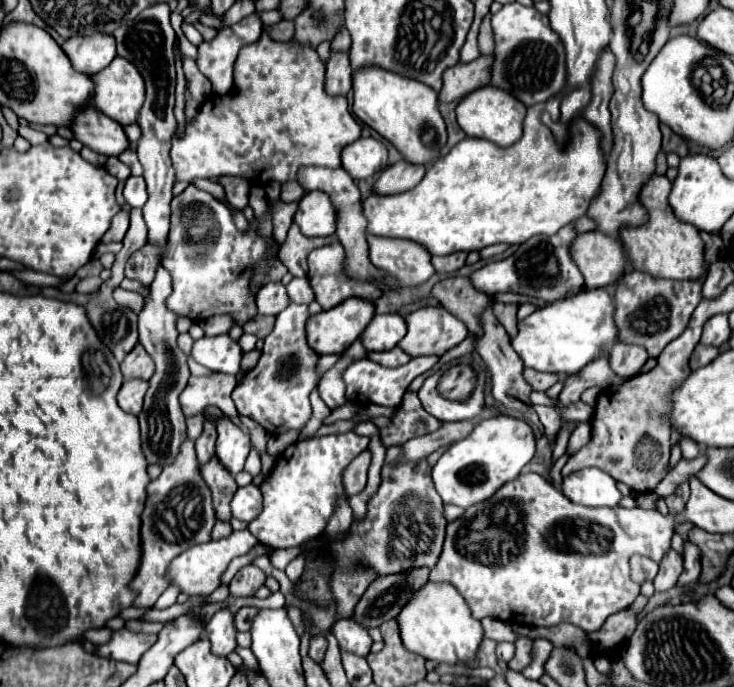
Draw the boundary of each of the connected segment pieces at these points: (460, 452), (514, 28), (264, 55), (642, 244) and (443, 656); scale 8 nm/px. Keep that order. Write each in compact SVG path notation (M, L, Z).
M497 415L479 423L473 433L453 443L433 467L433 483L443 503L457 507L471 507L489 499L503 483L513 481L521 469L535 455L533 429L523 421L509 415Z
M509 3L493 15L491 25L495 31L495 63L491 85L509 91L527 107L547 101L565 87L565 47L559 35L551 29L547 15L539 13L535 7Z
M265 31L261 33L261 37L251 43L251 45L245 45L241 47L239 51L239 57L233 65L233 89L227 93L227 95L211 95L208 96L201 105L199 115L195 119L193 125L187 125L187 133L183 139L173 139L173 147L171 147L171 161L173 161L173 167L175 167L175 173L177 173L177 179L181 181L191 181L195 177L219 177L219 175L237 175L241 179L247 179L251 185L267 185L271 181L277 181L277 183L285 183L285 181L295 181L291 179L291 169L297 169L297 167L329 167L329 169L335 169L341 165L341 149L353 141L357 141L361 137L361 127L357 125L357 121L351 117L349 109L347 109L347 99L345 97L333 97L329 95L325 89L323 89L323 83L325 83L325 65L321 63L315 47L311 45L303 45L303 43L297 43L297 41L287 41L287 43L281 43L281 41L273 41Z
M653 175L653 179L641 191L641 203L649 211L649 223L637 229L623 229L621 241L627 251L627 259L631 259L631 267L641 273L649 273L655 279L677 279L677 281L697 281L703 279L705 273L705 257L703 257L703 239L693 225L679 221L667 201L671 191L671 181L661 175Z
M427 581L419 591L411 595L395 619L399 625L401 641L411 653L441 663L473 659L483 639L481 623L471 615L463 595L459 595L451 583Z

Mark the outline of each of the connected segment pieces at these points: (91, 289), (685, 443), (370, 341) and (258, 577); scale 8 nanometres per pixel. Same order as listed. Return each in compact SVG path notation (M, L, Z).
M85 277L85 279L81 279L79 283L77 283L77 287L75 287L75 291L77 293L95 293L99 287L101 287L101 279L99 277Z
M681 435L681 451L683 451L683 457L685 459L691 459L691 457L697 457L701 453L701 447L691 437Z
M397 313L375 315L365 327L359 341L367 351L389 351L405 335L405 319Z
M243 567L229 583L229 593L233 599L239 597L253 597L255 591L265 585L265 573L259 567Z

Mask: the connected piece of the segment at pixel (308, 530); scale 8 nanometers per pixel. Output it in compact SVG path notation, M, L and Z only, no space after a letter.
M354 431L339 435L323 435L315 439L297 441L289 445L275 463L275 469L267 483L261 485L263 491L263 511L257 519L249 523L249 531L269 547L297 547L307 539L319 537L333 513L335 499L343 495L341 473L351 463L351 457L357 457L368 448L370 438L357 435Z

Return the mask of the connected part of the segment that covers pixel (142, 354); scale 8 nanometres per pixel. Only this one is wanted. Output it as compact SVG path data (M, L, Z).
M135 345L133 351L123 359L121 363L121 373L125 379L143 379L149 381L151 375L155 373L155 363L143 349L143 345Z

